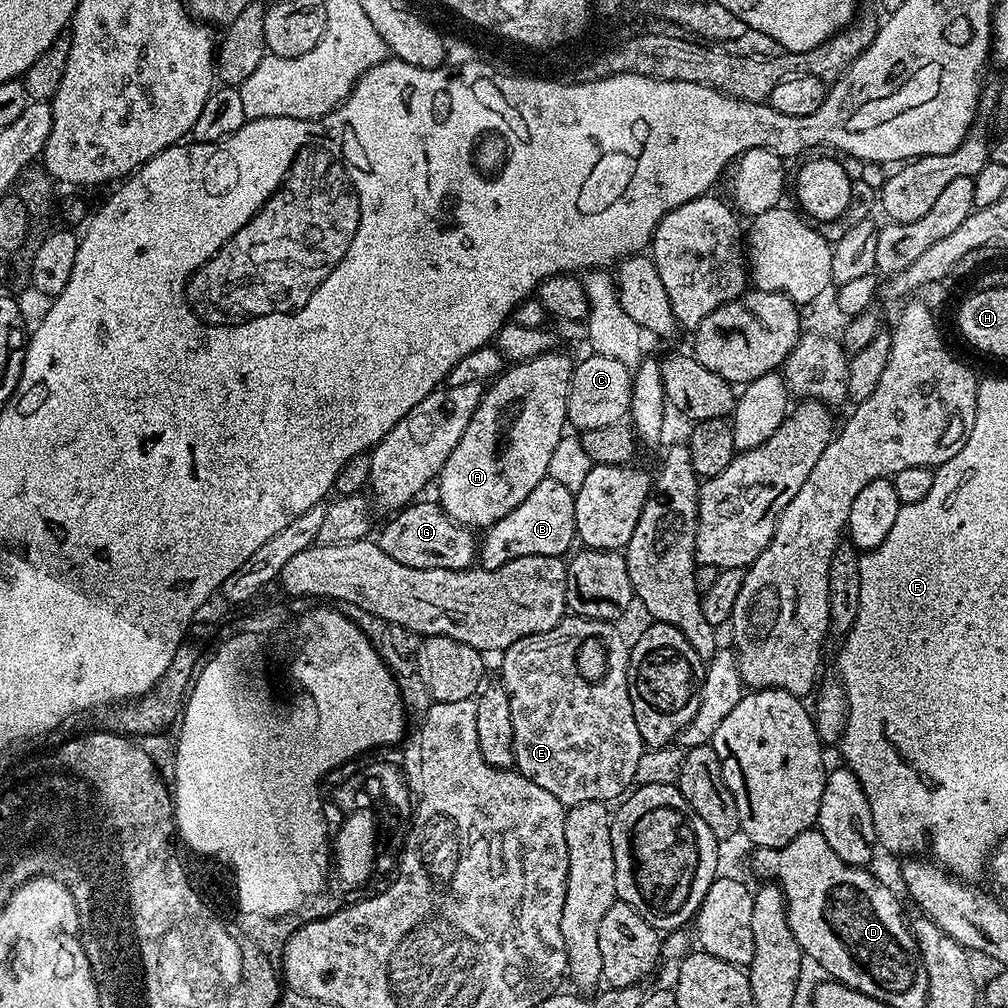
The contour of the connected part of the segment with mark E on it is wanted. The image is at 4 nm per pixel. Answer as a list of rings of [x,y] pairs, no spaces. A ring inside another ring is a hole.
[[[568,614],[558,622],[558,626],[545,632],[530,634],[526,638],[518,638],[518,642],[514,642],[502,652],[504,661],[500,664],[501,673],[499,672],[499,675],[503,679],[506,694],[510,698],[510,722],[514,722],[512,749],[516,759],[515,771],[519,772],[521,776],[525,776],[530,782],[534,782],[534,786],[542,786],[542,790],[554,794],[554,798],[558,798],[558,802],[562,802],[565,806],[586,804],[595,800],[613,802],[612,800],[617,799],[616,801],[619,801],[633,787],[638,770],[638,758],[642,758],[642,754],[646,750],[642,734],[638,734],[638,722],[634,722],[634,710],[628,693],[628,653],[630,648],[627,643],[624,645],[624,640],[620,637],[620,632],[616,627],[615,623],[607,620],[591,620],[585,616]],[[590,646],[595,648],[600,658],[600,666],[594,674],[590,674],[584,668],[584,654]]]

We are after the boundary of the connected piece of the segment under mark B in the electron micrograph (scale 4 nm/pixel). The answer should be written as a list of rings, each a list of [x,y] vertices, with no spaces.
[[[549,478],[538,482],[538,486],[534,486],[534,490],[530,490],[530,494],[526,494],[526,498],[522,498],[522,502],[518,502],[518,506],[514,506],[514,510],[510,510],[510,514],[506,514],[506,518],[494,522],[491,528],[483,533],[484,540],[482,536],[478,544],[479,567],[485,570],[498,570],[498,566],[506,566],[506,562],[523,556],[563,557],[564,551],[571,546],[572,540],[574,544],[577,539],[576,519],[574,518],[575,501],[576,497],[573,492],[566,489],[561,483]]]

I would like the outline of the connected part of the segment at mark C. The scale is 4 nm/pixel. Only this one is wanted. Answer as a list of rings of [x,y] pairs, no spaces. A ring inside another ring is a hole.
[[[588,354],[581,364],[579,361],[572,369],[568,391],[568,424],[585,432],[621,423],[632,407],[633,379],[633,373],[617,359]]]

